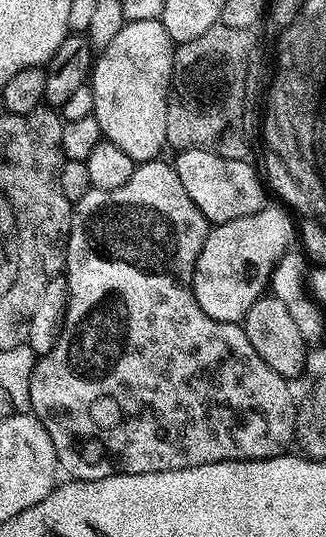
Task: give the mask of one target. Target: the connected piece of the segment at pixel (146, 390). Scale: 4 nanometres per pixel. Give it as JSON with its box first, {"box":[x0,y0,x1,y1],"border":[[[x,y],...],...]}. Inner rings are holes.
{"box":[31,158,299,480],"border":[[[158,158],[138,163],[133,169],[131,178],[127,178],[127,182],[123,182],[123,186],[118,186],[115,190],[90,188],[87,194],[83,194],[83,198],[79,198],[73,204],[73,217],[69,227],[69,241],[65,251],[65,266],[63,269],[65,282],[69,285],[69,300],[65,303],[65,323],[61,325],[61,332],[57,335],[55,346],[49,352],[49,355],[38,359],[35,370],[31,374],[31,412],[47,430],[47,434],[55,446],[57,463],[63,469],[64,475],[66,472],[66,477],[75,480],[98,480],[99,478],[111,478],[112,476],[170,472],[171,470],[183,470],[184,468],[194,468],[195,466],[207,466],[208,464],[223,462],[224,460],[270,460],[276,456],[286,455],[290,451],[289,443],[292,440],[294,443],[297,436],[297,413],[299,408],[296,403],[293,405],[293,392],[289,389],[290,381],[286,377],[280,376],[275,370],[271,370],[271,366],[267,366],[267,362],[263,362],[263,358],[259,358],[259,354],[255,354],[255,346],[251,346],[251,338],[247,338],[245,329],[241,324],[219,322],[215,318],[203,314],[203,310],[195,298],[193,293],[193,271],[195,270],[195,262],[199,258],[199,250],[203,250],[203,242],[207,238],[211,225],[199,208],[191,202],[187,192],[183,190],[183,184],[179,182],[174,165],[172,163],[164,164],[163,161],[164,159]]]}

